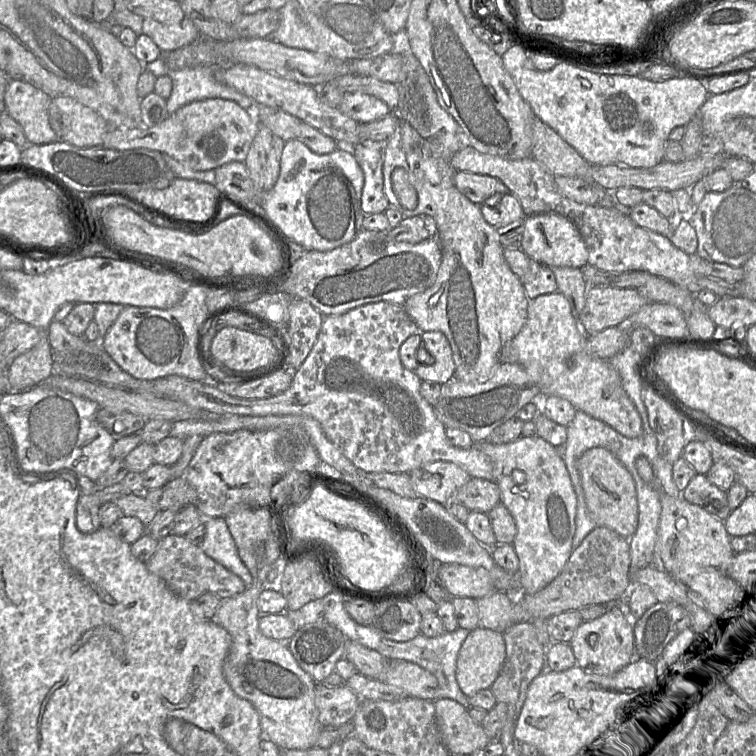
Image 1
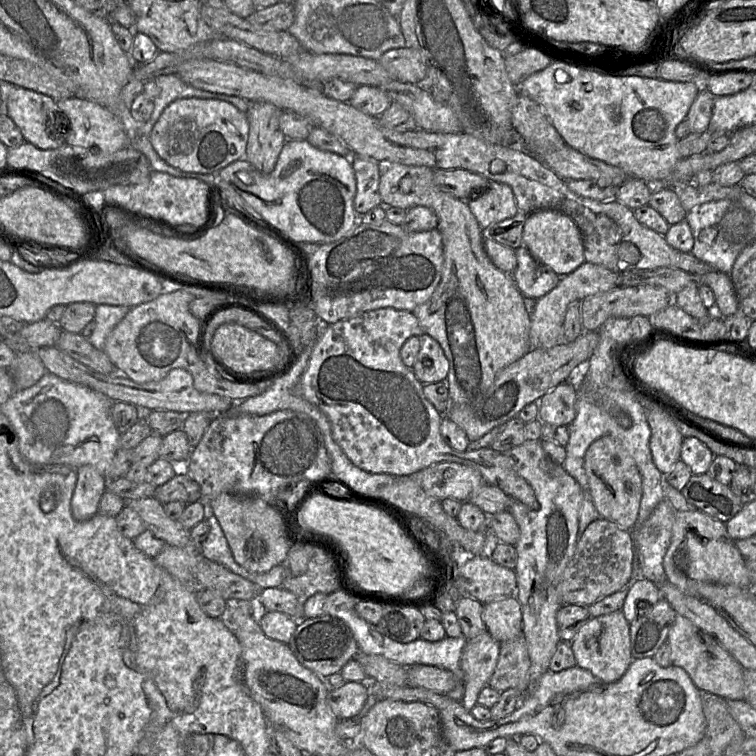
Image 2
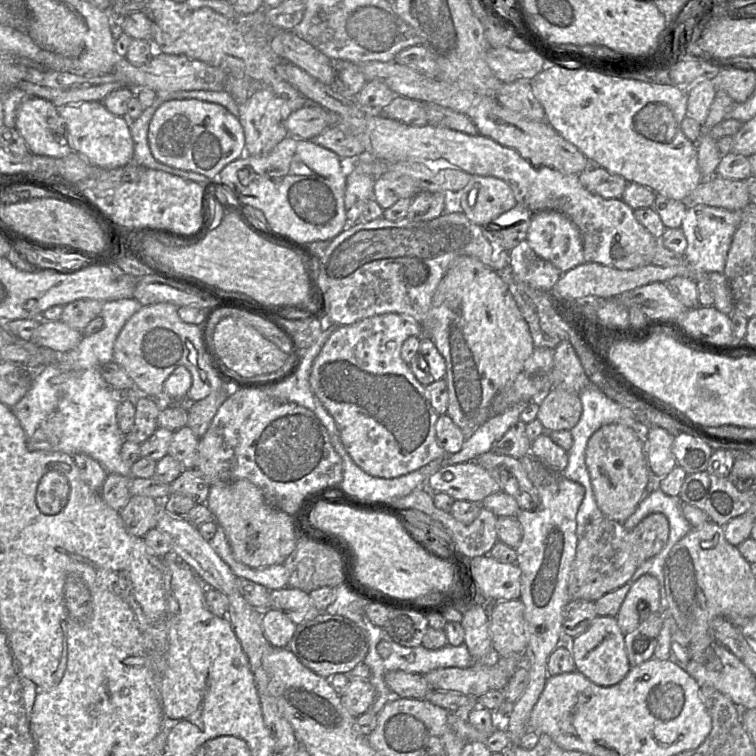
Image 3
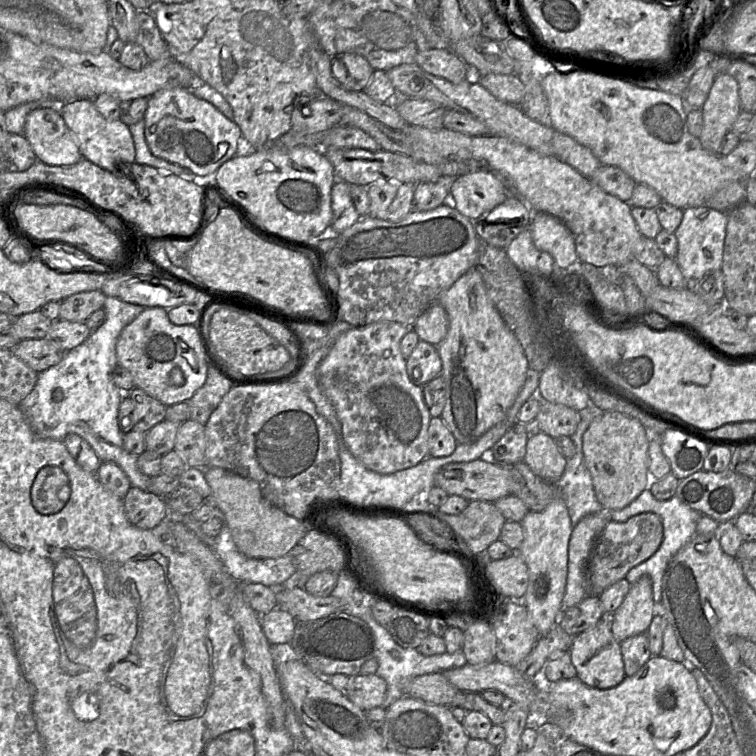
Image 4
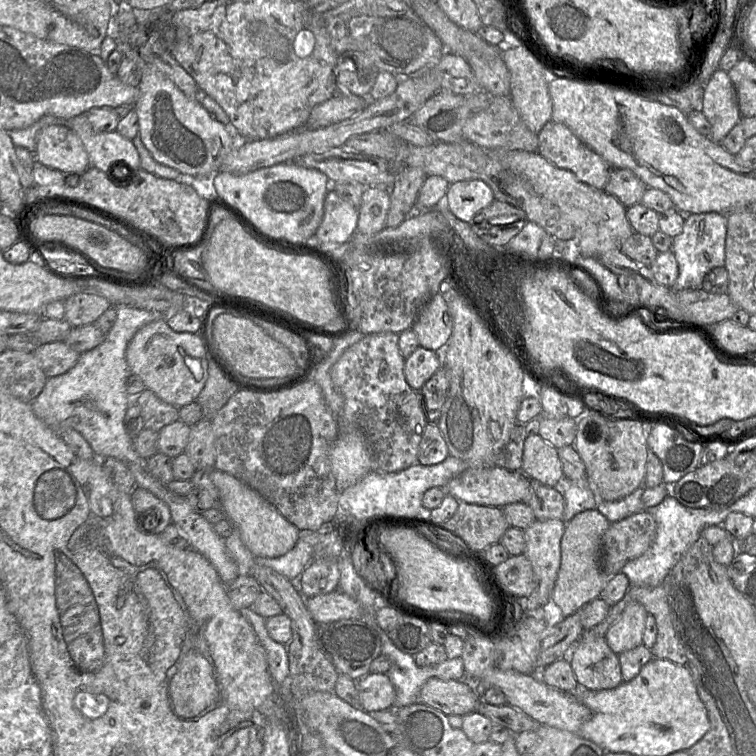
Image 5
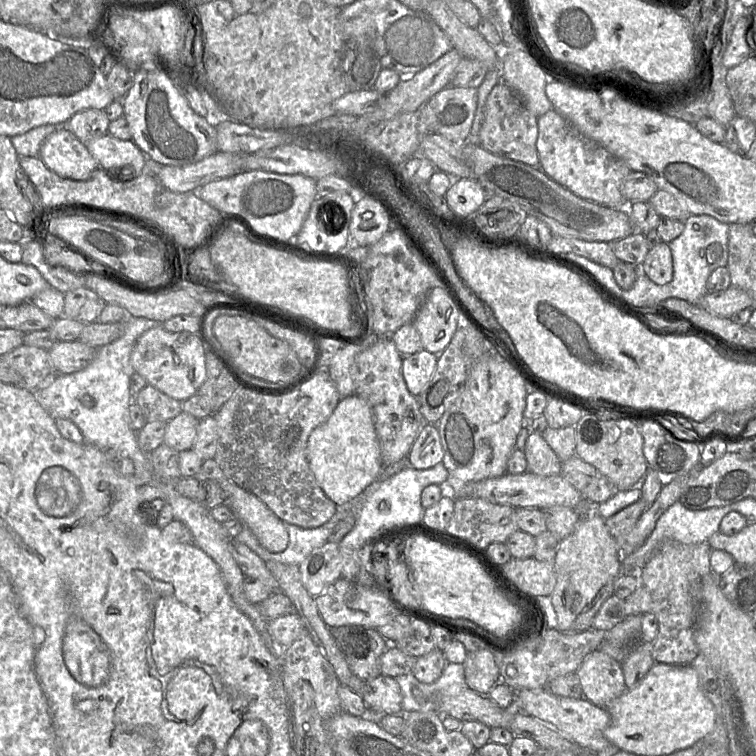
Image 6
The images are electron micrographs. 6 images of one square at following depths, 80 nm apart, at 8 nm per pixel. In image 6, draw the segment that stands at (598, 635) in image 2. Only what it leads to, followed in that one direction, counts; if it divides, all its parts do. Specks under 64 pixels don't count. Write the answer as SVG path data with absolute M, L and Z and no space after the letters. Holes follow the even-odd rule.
M594 650L576 671L583 697L595 706L605 708L626 692L621 663Z

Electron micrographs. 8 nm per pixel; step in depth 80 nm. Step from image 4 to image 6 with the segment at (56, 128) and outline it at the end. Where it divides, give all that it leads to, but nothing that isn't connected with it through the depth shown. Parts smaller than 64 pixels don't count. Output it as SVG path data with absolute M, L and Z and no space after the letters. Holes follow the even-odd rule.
M66 128L50 134L43 142L39 157L62 178L86 180L99 167L84 143Z

